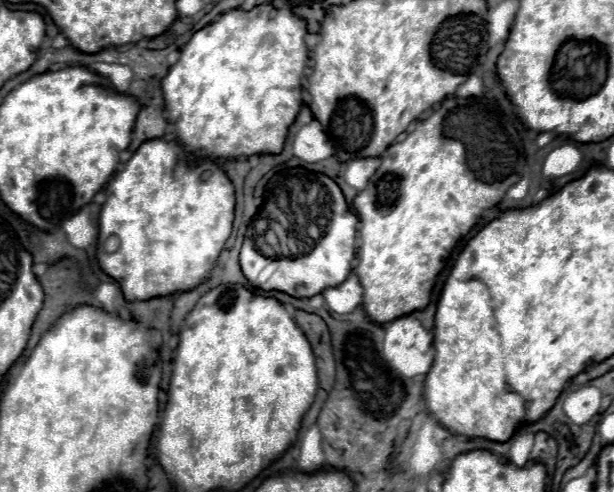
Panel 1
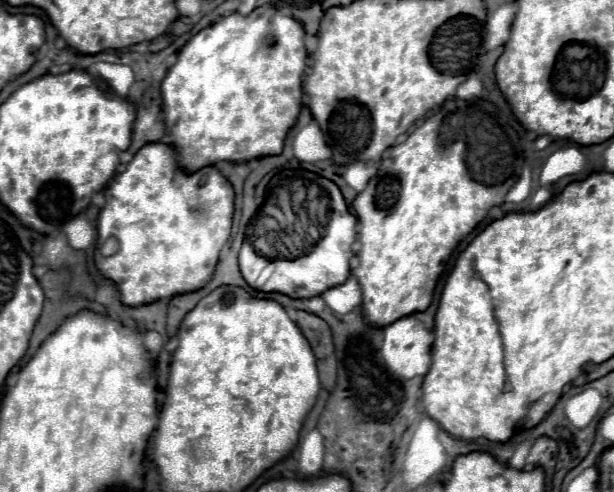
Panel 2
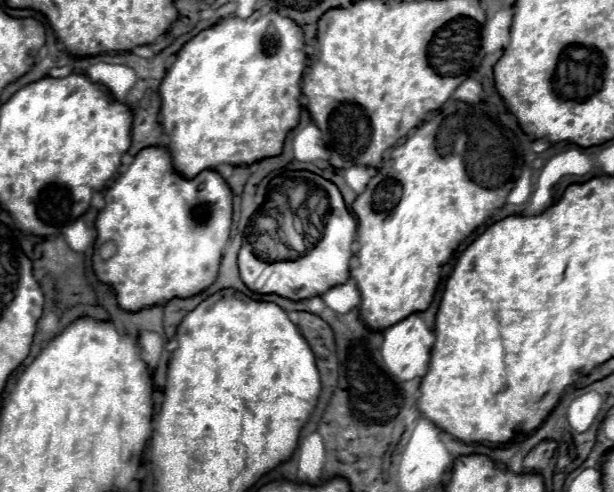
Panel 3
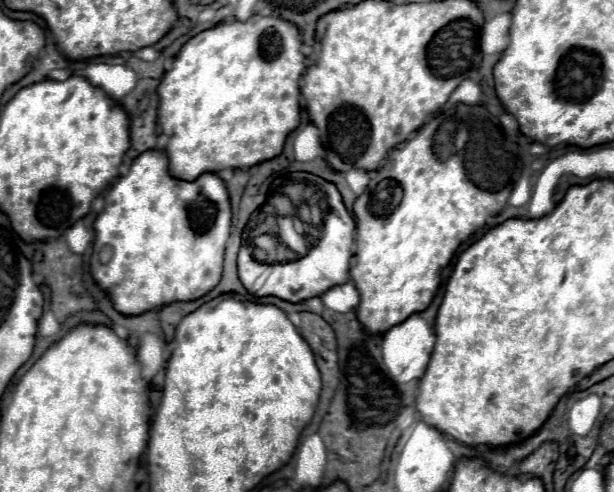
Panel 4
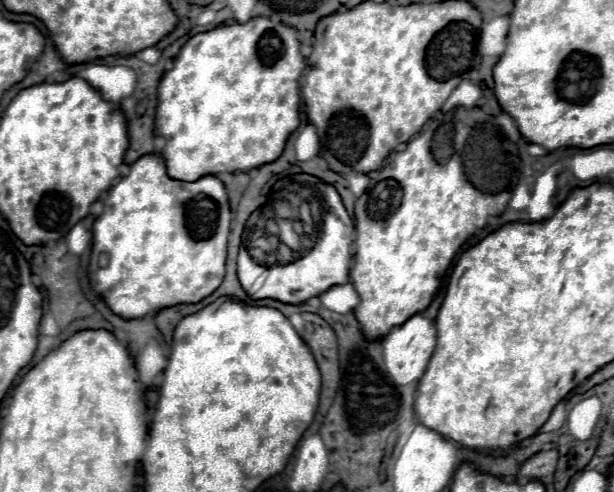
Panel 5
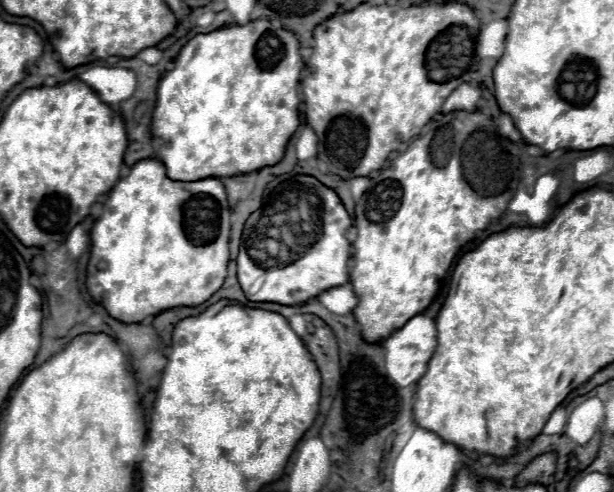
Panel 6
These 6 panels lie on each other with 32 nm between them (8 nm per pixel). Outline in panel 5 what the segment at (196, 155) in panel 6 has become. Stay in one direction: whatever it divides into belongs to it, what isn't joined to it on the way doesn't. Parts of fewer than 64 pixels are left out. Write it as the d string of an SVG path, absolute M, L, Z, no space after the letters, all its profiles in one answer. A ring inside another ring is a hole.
M252 18L246 24L222 24L190 38L178 52L174 68L158 84L154 132L166 140L160 156L164 156L168 176L172 180L198 180L200 176L248 172L276 162L284 152L288 136L300 126L298 78L304 68L296 30L274 24L270 18Z

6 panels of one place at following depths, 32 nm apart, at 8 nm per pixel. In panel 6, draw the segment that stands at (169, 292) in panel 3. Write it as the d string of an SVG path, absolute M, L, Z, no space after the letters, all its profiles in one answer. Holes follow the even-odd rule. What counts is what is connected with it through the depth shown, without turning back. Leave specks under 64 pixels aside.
M148 158L148 160L140 160L130 168L130 174L126 178L122 178L106 196L104 200L104 212L102 216L94 222L92 230L90 230L90 260L88 260L88 276L86 276L86 290L92 296L94 302L102 304L104 310L118 322L124 324L134 324L134 322L142 322L148 316L158 316L164 310L170 308L178 308L178 306L200 306L204 304L214 292L218 292L226 280L226 272L228 272L228 262L230 262L230 206L226 200L226 190L224 184L218 178L206 178L206 180L196 180L196 182L174 182L166 176L166 168L160 160L156 158Z

